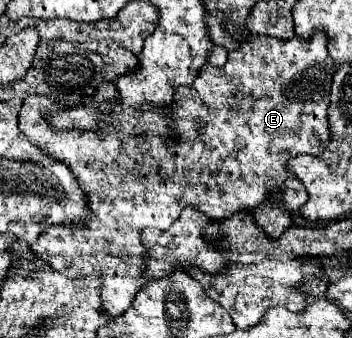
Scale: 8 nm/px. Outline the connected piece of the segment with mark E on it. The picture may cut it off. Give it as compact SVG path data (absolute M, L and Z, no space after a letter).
M316 32L312 40L254 36L242 42L238 50L230 52L222 68L204 64L190 86L178 86L172 106L164 106L164 110L144 110L144 114L140 114L140 110L120 110L116 106L118 116L112 130L56 130L48 118L56 114L56 110L68 106L46 94L28 96L18 114L18 130L34 146L52 154L52 158L64 162L72 170L88 202L88 218L84 222L50 226L32 244L34 254L68 278L102 276L102 306L112 316L120 316L142 288L140 278L146 260L138 236L142 228L152 226L168 230L184 206L198 208L214 220L228 218L242 210L254 210L260 204L284 204L288 212L296 212L308 200L308 192L292 174L284 172L284 162L296 154L320 154L324 150L330 138L326 108L334 72L336 64L332 64L328 56L324 32Z

